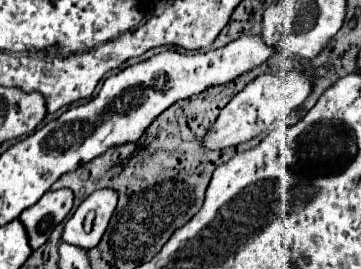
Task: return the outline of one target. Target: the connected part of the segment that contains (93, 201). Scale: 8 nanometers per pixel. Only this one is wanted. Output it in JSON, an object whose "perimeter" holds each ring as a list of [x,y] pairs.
{"perimeter":[[[100,189],[84,199],[66,223],[62,231],[62,243],[82,247],[86,251],[96,247],[108,227],[112,211],[116,209],[116,201],[118,193],[112,189]]]}

